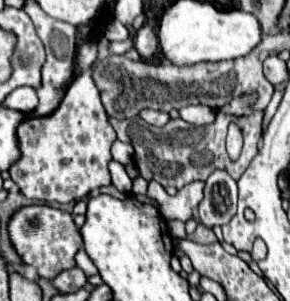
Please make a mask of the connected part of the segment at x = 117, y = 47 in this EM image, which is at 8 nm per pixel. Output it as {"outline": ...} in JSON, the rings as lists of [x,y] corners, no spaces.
{"outline":[[[130,30],[130,38],[126,42],[110,42],[108,50],[112,54],[126,54],[126,50],[130,50],[134,46],[134,30]]]}

